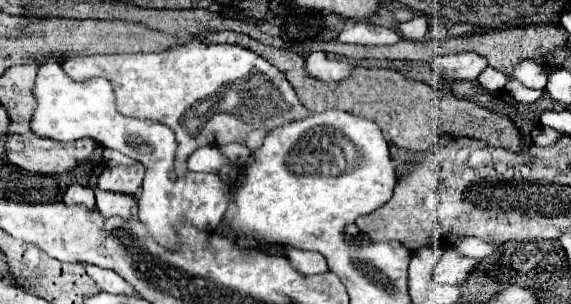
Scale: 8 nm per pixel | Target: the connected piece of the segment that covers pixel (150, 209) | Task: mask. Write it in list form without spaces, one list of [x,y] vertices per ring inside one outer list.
[[[51,61],[43,63],[37,73],[37,81],[33,87],[33,97],[37,101],[31,131],[39,137],[55,139],[61,143],[71,143],[83,137],[99,141],[103,147],[121,151],[123,155],[143,163],[147,167],[143,193],[137,201],[139,213],[137,217],[149,227],[153,239],[163,247],[177,247],[177,233],[175,223],[193,223],[201,231],[213,231],[223,213],[227,209],[227,185],[221,181],[217,173],[199,173],[189,171],[185,177],[171,181],[173,161],[175,161],[175,133],[153,121],[129,119],[117,113],[113,103],[113,85],[107,79],[87,79],[87,81],[73,81],[63,71],[61,63]]]

